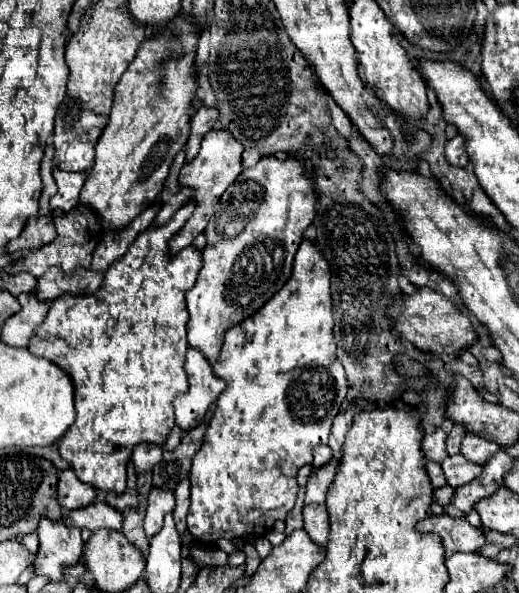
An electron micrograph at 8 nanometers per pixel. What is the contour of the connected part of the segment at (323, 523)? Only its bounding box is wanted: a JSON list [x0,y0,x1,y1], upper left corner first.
[303,504,329,546]

